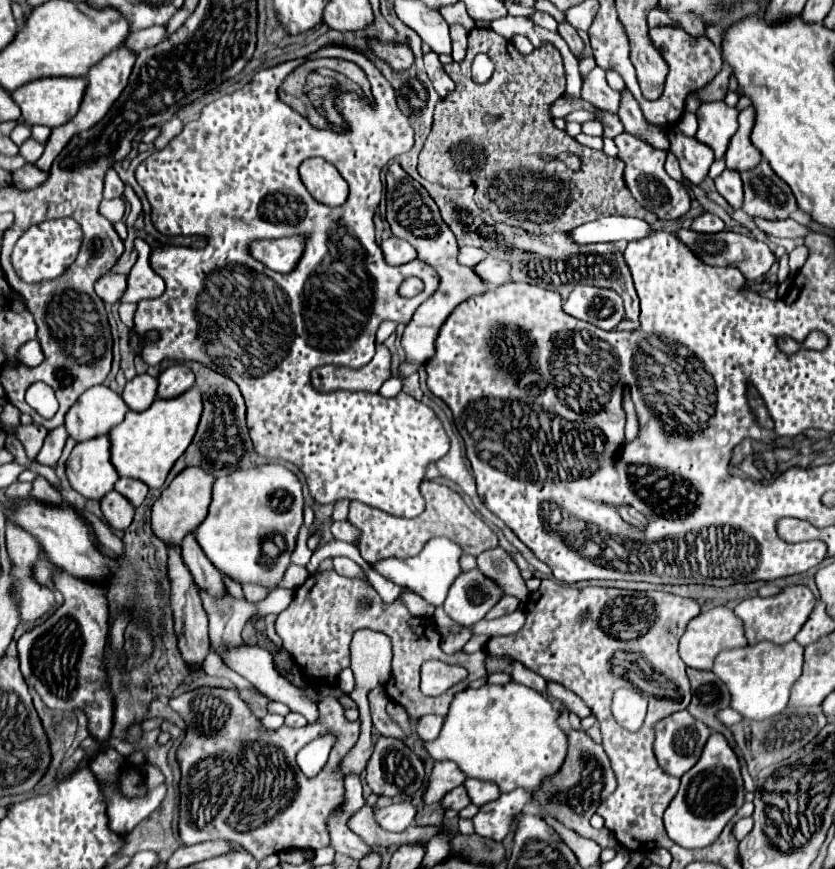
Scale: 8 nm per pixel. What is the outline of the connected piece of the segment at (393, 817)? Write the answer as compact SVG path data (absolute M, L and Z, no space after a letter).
M398 802L382 810L376 808L378 824L390 832L406 830L410 824L414 824L414 816L416 816L416 808L410 802Z

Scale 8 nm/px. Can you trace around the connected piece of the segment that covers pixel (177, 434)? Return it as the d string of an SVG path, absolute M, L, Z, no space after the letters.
M198 386L186 390L186 394L180 394L180 398L170 400L158 398L144 412L130 410L126 418L118 426L114 426L114 430L110 430L112 464L116 472L126 478L138 478L146 482L150 488L162 488L170 468L190 446L200 416L202 416L202 392Z

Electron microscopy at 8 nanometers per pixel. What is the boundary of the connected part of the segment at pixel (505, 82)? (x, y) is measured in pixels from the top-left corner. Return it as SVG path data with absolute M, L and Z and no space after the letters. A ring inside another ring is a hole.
M472 28L468 34L468 54L462 62L450 62L444 66L446 74L454 80L456 88L446 98L442 98L434 108L434 124L432 132L426 138L426 144L420 152L418 160L418 172L424 180L440 184L444 188L460 188L460 186L476 186L474 202L478 208L486 210L496 222L504 222L516 228L524 228L534 234L550 234L556 230L572 232L574 228L596 220L600 216L636 216L640 220L646 220L648 224L654 224L658 218L656 214L644 210L630 194L630 190L624 184L624 162L620 158L606 158L604 152L586 148L578 144L572 136L558 130L552 122L550 106L554 100L558 100L566 90L566 78L564 78L564 66L562 56L552 44L542 44L540 48L534 48L530 54L520 54L514 44L500 34L494 34L488 28ZM478 52L486 52L492 62L496 64L496 70L492 78L478 86L470 78L470 66ZM488 114L498 114L494 124L488 122ZM544 152L552 156L552 162L544 162L538 154ZM560 152L576 154L582 160L582 166L578 172L570 174L570 168L558 160Z

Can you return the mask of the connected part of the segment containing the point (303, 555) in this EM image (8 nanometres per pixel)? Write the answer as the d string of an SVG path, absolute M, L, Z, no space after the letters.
M302 526L302 528L300 528L300 534L298 534L296 550L294 550L294 554L292 554L292 562L294 562L294 564L300 564L300 566L306 566L306 564L308 564L308 560L310 560L310 556L312 556L312 550L308 550L308 546L306 546L308 536L310 536L310 534L308 534L308 528Z

